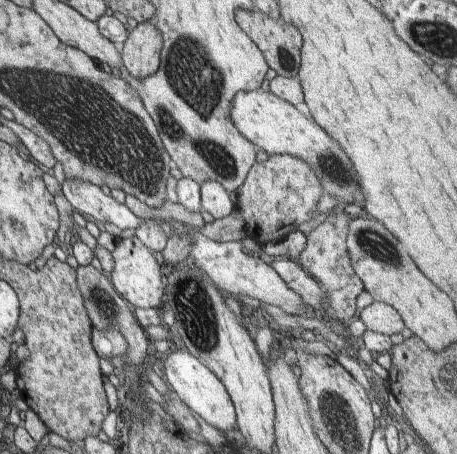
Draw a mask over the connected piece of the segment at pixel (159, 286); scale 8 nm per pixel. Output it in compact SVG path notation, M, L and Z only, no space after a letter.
M135 236L117 239L111 256L115 265L108 277L113 288L129 303L131 309L153 308L162 312L165 301L165 275L168 270L161 263L161 259L152 256L152 252Z

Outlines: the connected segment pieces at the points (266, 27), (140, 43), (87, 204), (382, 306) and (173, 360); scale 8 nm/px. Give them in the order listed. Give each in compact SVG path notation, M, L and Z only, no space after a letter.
M240 8L235 14L235 20L240 26L240 30L258 46L269 68L275 70L276 74L282 77L298 77L303 39L292 24L285 24L281 19L274 20L254 8L250 11Z
M153 21L139 23L126 38L122 61L128 72L138 80L151 76L160 66L162 34Z
M64 180L62 193L74 210L85 218L98 222L110 222L120 229L137 229L145 221L137 217L126 204L120 204L111 194L104 194L101 188L90 182Z
M374 301L373 304L361 310L357 318L362 320L367 330L382 335L399 334L405 328L400 314L392 306L381 301Z
M173 349L162 356L157 365L169 388L190 408L196 417L200 416L208 425L222 433L230 432L237 427L235 408L224 384L190 352Z

